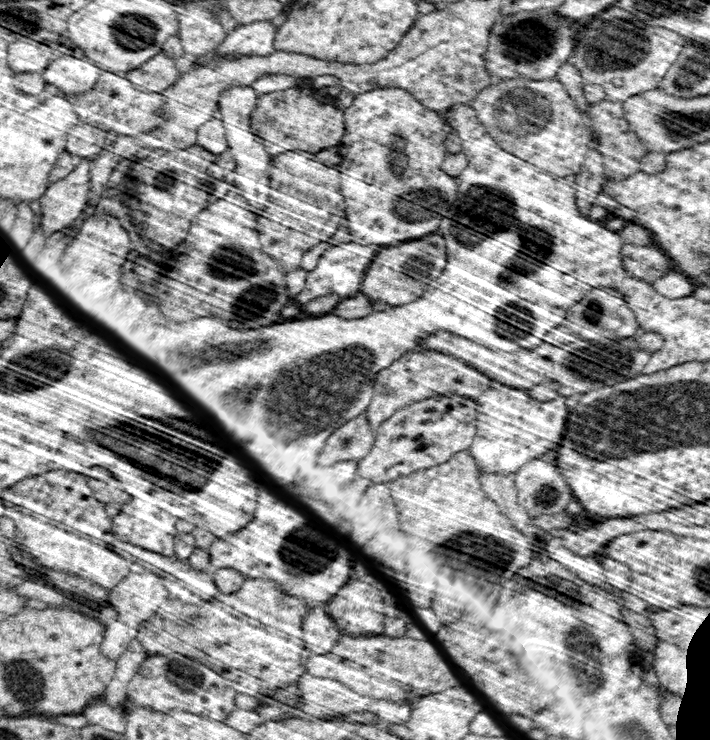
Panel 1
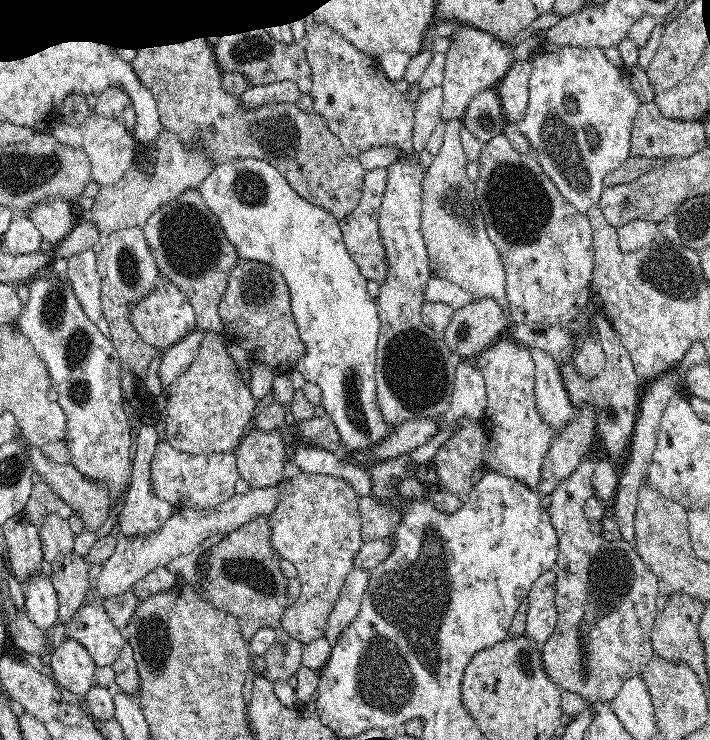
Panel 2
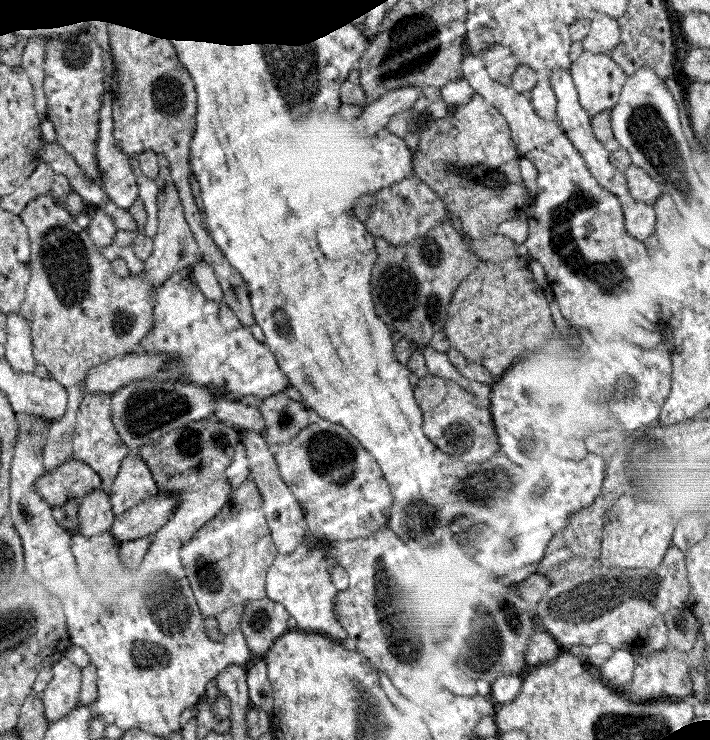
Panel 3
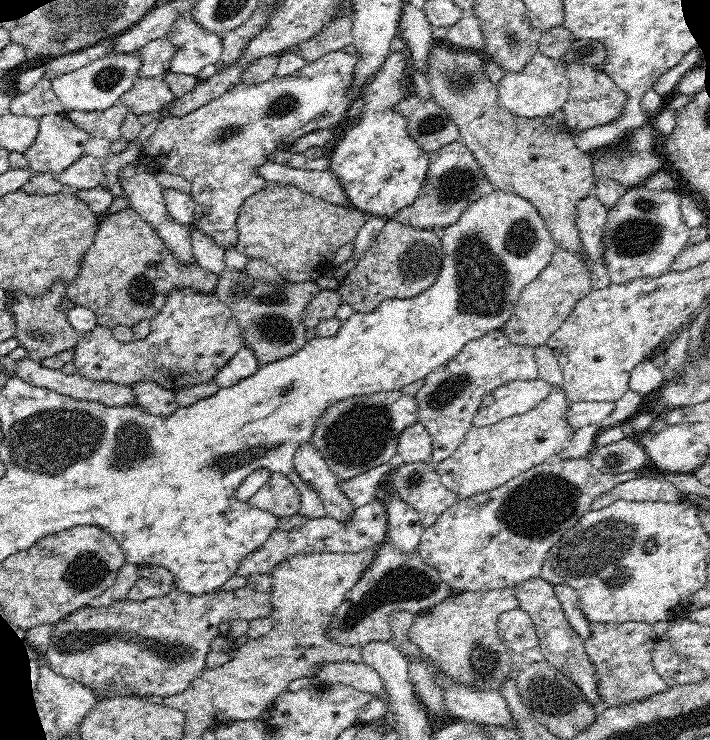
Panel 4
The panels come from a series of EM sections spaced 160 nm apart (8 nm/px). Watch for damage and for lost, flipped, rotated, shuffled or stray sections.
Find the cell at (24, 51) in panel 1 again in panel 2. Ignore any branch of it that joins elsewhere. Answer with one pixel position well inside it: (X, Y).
(72, 663)

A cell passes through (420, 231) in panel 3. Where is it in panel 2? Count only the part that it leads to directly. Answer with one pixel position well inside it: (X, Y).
(317, 525)

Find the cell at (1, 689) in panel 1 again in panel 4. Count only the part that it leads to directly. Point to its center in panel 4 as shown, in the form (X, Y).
(126, 731)

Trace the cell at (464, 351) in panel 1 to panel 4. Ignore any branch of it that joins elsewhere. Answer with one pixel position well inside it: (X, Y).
(613, 330)

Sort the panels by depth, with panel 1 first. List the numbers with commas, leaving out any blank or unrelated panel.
1, 3, 4, 2

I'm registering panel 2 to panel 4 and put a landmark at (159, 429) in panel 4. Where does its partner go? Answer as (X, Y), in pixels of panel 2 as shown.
(387, 572)

